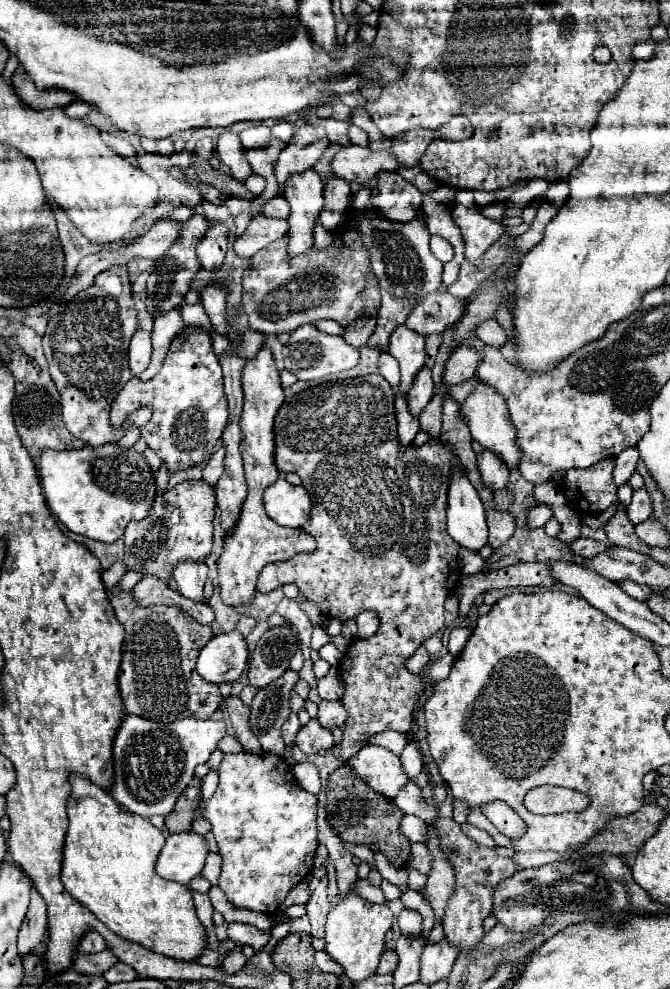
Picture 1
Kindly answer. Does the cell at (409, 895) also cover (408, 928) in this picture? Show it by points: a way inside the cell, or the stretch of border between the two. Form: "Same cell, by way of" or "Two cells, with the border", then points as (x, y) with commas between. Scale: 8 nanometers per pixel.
Two cells, with the border (406, 908), (409, 908), (410, 910), (417, 910), (417, 912), (421, 914), (421, 917), (423, 919), (421, 927), (421, 936)

